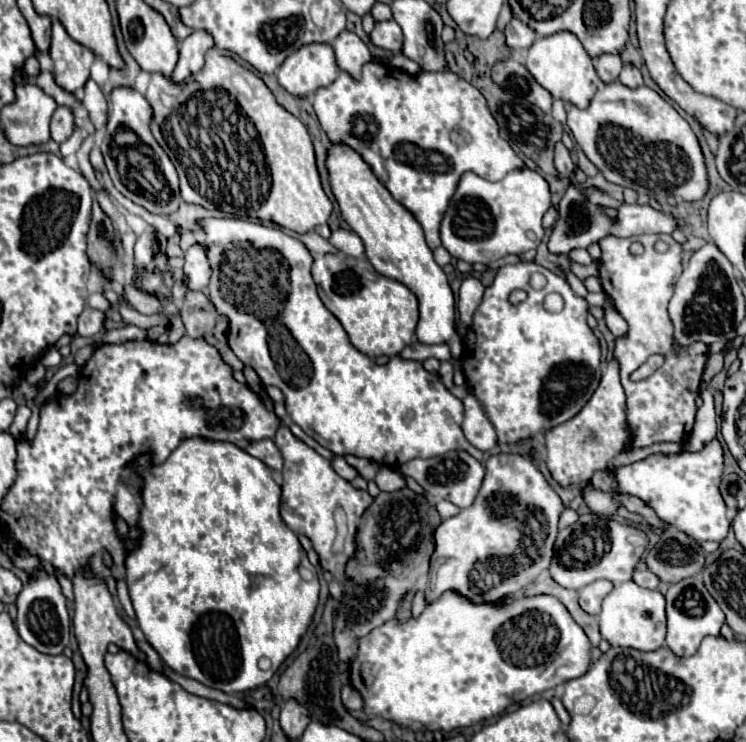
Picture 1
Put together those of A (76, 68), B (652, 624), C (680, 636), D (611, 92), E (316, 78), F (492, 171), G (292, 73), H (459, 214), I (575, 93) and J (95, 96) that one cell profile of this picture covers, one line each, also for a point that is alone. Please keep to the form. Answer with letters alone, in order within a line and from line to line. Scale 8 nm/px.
A
B
C
D
E G
F
H
I
J

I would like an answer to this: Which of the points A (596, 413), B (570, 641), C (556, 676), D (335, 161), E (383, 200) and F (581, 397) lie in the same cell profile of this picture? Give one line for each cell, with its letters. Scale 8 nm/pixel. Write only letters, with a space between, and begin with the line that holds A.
A
B C
D E
F

